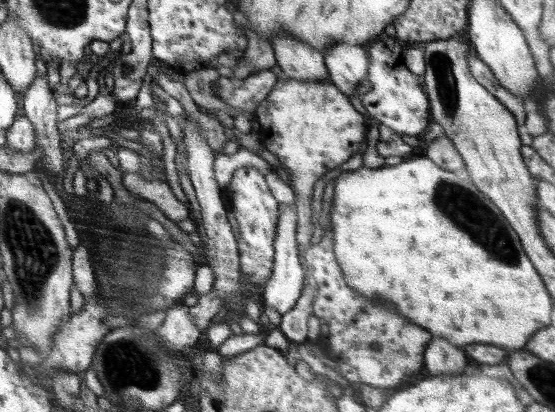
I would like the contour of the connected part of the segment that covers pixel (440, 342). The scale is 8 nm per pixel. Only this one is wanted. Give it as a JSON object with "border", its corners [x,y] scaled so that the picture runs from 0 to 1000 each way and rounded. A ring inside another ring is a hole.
{"border":[[[784,820],[777,825],[777,845],[769,845],[766,854],[766,883],[769,883],[769,903],[777,913],[787,908],[834,908],[838,888],[841,888],[841,869],[838,859],[820,845],[816,835],[809,835],[798,820]]]}

